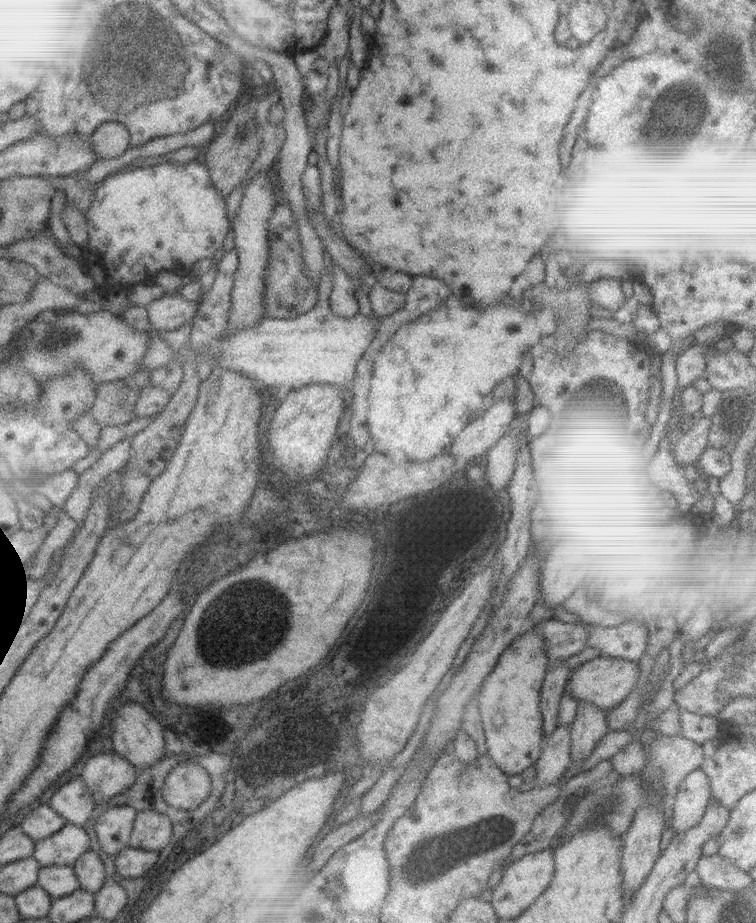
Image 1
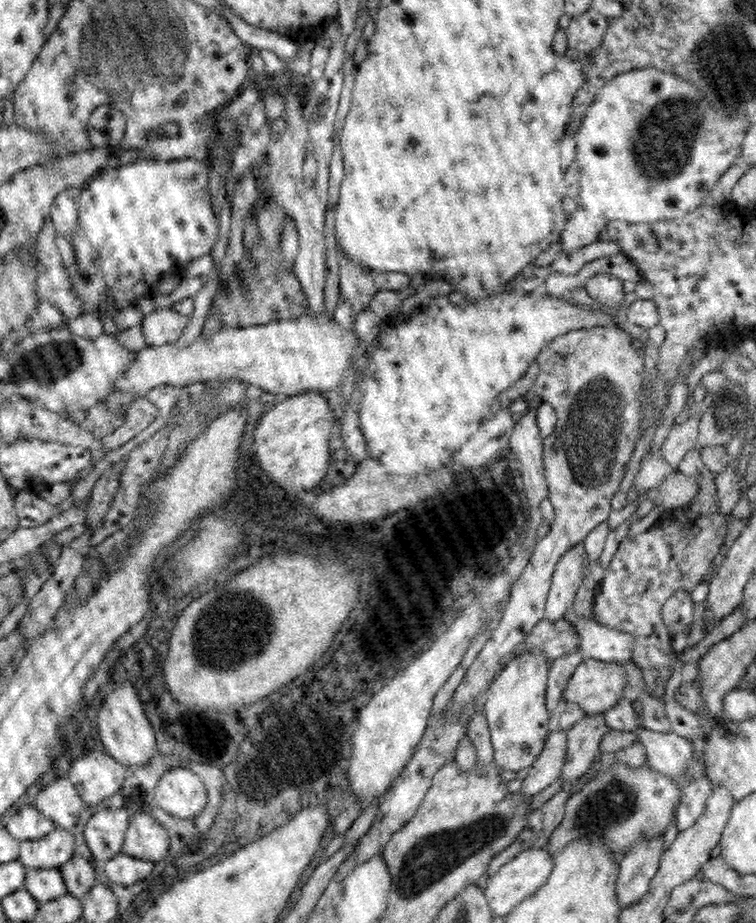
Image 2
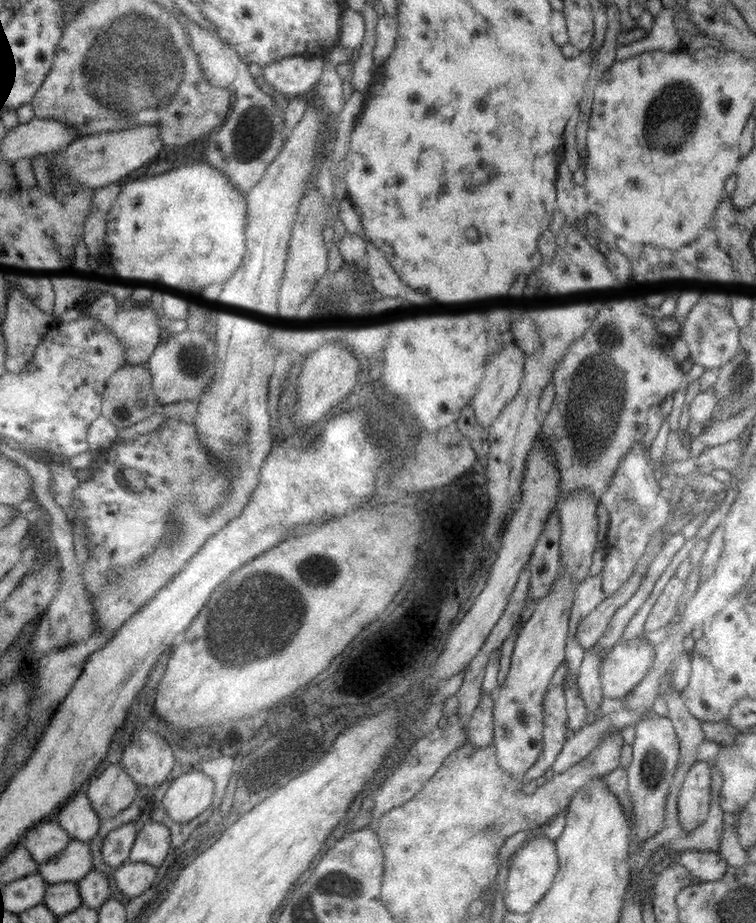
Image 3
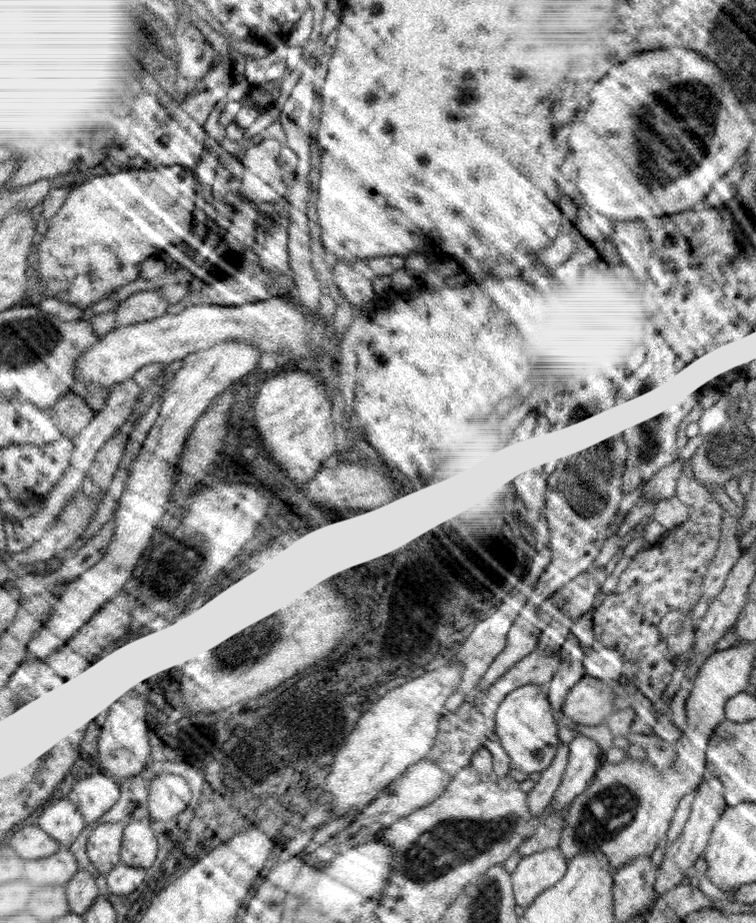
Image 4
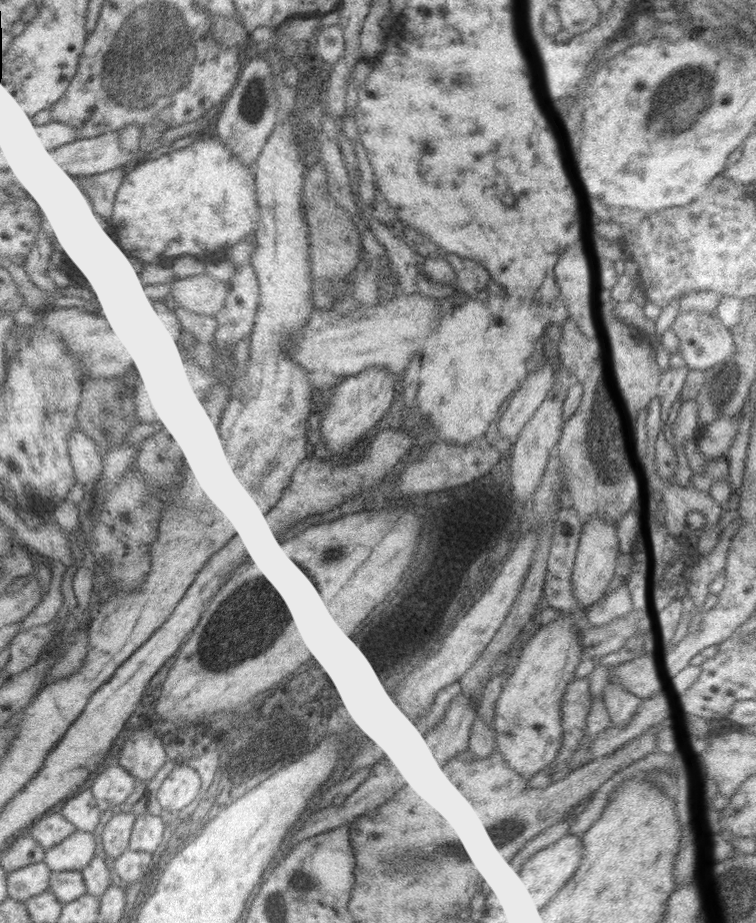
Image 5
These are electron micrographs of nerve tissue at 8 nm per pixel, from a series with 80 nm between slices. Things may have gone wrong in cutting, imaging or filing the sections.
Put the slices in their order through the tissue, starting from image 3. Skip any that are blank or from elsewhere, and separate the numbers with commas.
3, 5, 1, 2, 4

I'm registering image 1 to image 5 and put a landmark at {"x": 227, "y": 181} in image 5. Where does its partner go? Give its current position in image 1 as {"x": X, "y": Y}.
{"x": 211, "y": 200}

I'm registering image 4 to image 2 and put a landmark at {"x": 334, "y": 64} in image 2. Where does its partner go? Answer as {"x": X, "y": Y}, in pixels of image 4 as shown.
{"x": 306, "y": 66}

